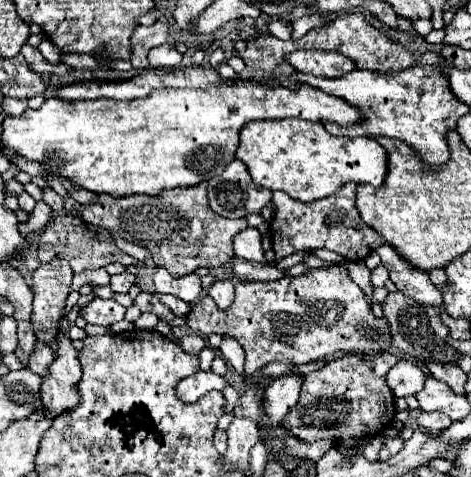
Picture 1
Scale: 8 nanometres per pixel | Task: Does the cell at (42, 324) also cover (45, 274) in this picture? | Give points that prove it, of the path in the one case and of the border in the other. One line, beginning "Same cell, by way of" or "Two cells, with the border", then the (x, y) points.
Same cell, by way of (40, 297)

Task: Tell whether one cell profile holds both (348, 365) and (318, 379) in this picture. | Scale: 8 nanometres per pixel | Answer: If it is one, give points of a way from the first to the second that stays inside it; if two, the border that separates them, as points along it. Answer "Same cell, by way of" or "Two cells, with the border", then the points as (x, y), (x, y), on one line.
Same cell, by way of (348, 374)

